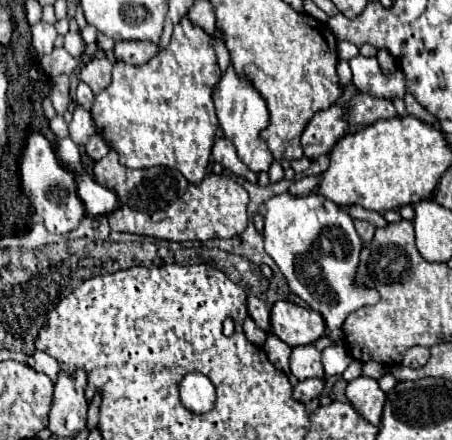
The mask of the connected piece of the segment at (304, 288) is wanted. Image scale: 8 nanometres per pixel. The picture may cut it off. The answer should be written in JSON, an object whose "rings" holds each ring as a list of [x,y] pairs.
{"rings":[[[285,192],[269,198],[265,206],[265,252],[283,272],[291,292],[305,300],[309,308],[321,312],[329,330],[327,336],[339,340],[341,326],[353,310],[379,302],[379,292],[375,288],[357,282],[363,242],[353,228],[351,216],[317,192],[305,198]]]}

